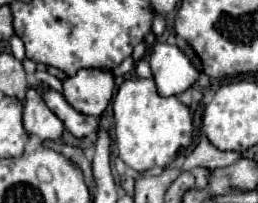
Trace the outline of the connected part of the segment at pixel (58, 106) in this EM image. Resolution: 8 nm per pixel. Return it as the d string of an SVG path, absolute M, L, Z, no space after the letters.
M48 90L46 96L44 96L46 104L50 106L50 110L64 122L64 126L76 136L76 138L84 138L84 136L90 136L94 132L98 132L98 126L100 126L100 118L96 116L86 116L86 114L80 114L78 110L74 110L66 98L56 92L56 90Z

